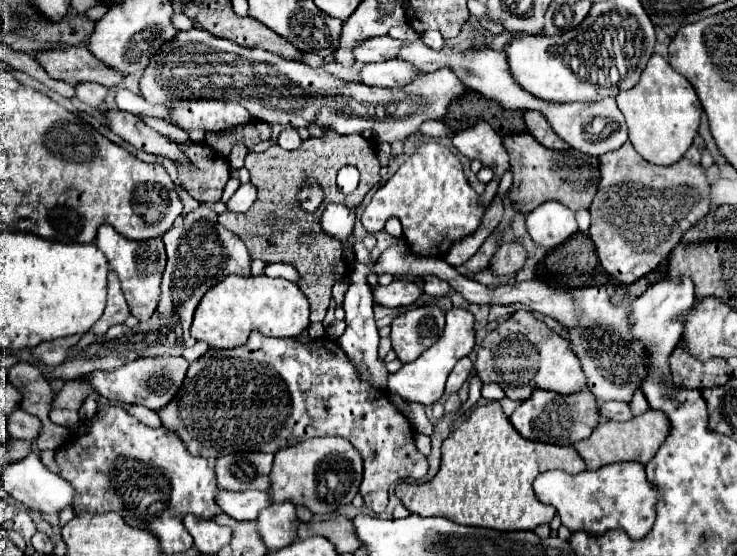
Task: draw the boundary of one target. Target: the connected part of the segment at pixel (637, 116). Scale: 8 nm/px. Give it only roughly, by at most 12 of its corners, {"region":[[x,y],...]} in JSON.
{"region":[[660,54],[616,100],[644,160],[690,148],[702,106]]}

